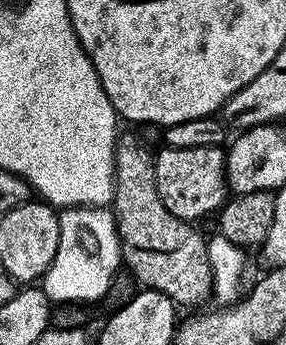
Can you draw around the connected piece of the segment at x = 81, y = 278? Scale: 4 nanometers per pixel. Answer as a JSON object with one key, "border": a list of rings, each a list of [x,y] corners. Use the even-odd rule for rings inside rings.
{"border":[[[71,206],[59,214],[61,231],[55,260],[43,279],[50,303],[97,302],[109,290],[113,273],[122,265],[120,236],[112,209],[104,206]]]}

